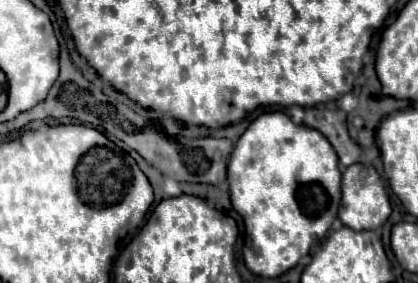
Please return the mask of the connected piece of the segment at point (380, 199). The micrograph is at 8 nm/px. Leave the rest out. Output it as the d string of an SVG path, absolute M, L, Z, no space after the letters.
M368 163L350 165L342 175L342 203L340 203L340 213L338 213L340 221L354 231L378 229L380 225L384 225L390 213L392 213L390 199L386 195L386 189L382 185L378 171Z

